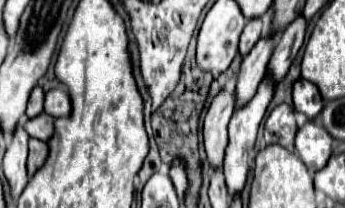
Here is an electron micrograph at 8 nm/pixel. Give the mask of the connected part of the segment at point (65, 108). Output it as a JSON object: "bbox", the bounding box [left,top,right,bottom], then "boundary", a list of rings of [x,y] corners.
{"bbox":[45,88,71,118],"boundary":[[[55,88],[45,94],[45,112],[49,116],[61,118],[61,116],[67,116],[69,110],[71,110],[71,100],[63,88]]]}

